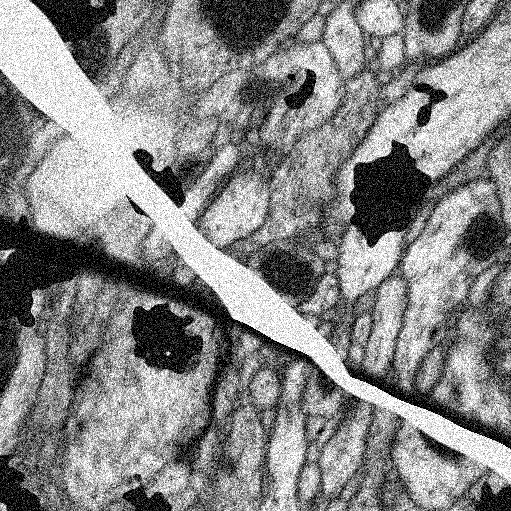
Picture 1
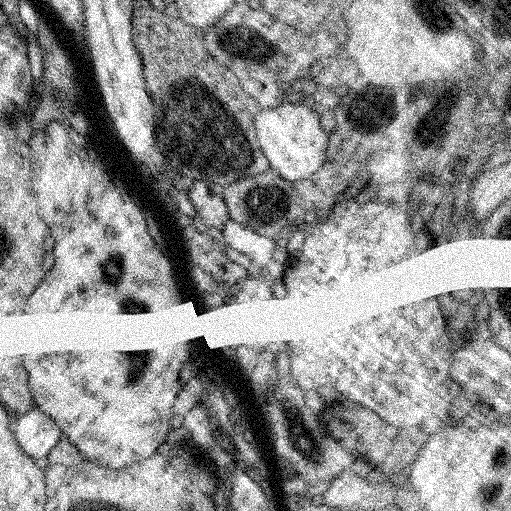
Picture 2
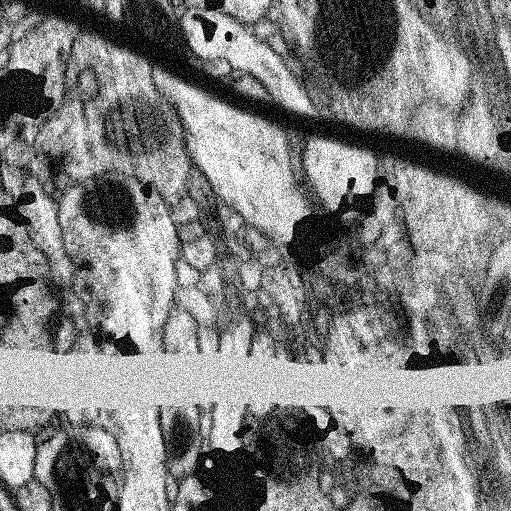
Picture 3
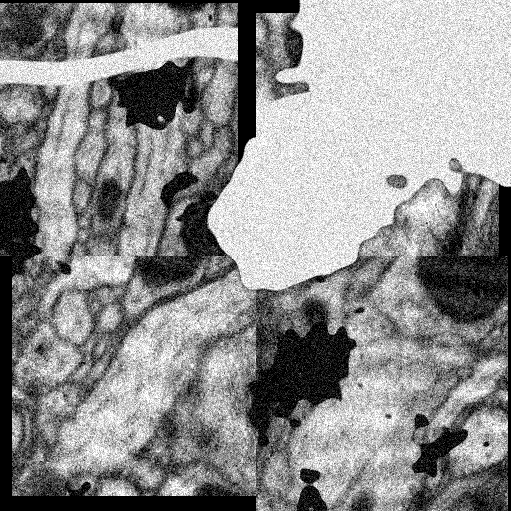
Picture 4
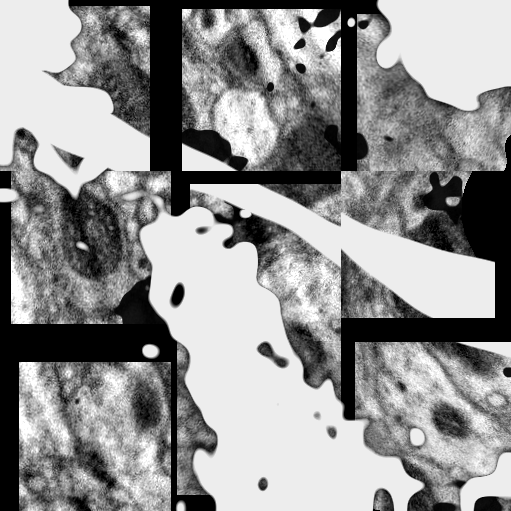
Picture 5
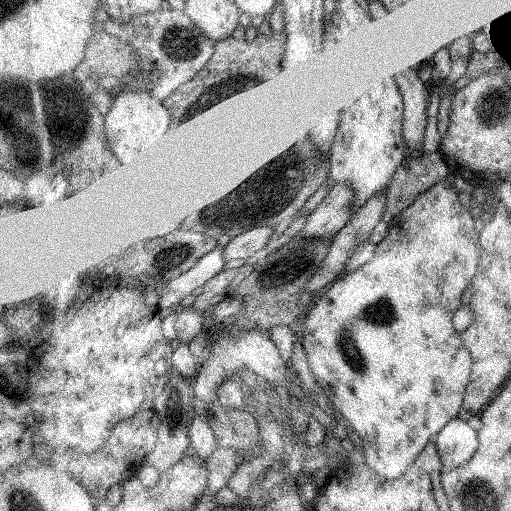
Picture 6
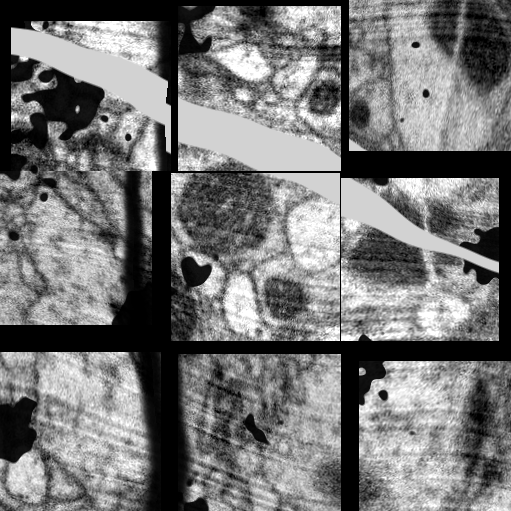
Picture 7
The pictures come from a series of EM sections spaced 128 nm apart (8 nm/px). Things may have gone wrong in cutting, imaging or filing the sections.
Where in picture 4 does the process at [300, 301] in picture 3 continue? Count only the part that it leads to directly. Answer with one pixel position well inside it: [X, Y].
[25, 103]

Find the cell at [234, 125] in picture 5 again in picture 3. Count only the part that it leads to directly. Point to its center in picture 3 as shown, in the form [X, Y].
[339, 156]

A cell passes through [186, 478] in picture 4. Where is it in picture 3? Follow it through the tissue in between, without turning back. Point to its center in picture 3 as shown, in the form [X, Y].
[118, 232]

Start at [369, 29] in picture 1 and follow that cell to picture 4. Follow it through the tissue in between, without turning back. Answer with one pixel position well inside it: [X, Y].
[113, 265]

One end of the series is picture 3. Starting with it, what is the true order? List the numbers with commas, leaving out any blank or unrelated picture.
3, 4, 1, 2, 6, 7, 5

